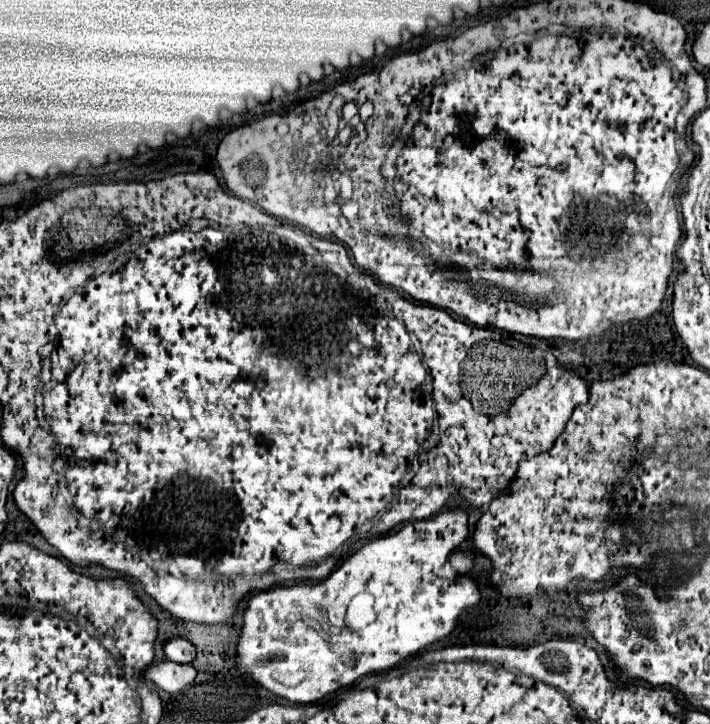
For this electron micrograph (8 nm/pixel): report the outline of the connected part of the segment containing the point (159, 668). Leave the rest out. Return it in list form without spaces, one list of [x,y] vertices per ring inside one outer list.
[[[160,662],[160,664],[154,664],[150,666],[144,676],[146,680],[152,680],[158,688],[174,694],[174,692],[180,692],[184,690],[186,686],[194,684],[194,678],[196,678],[196,668],[190,666],[190,664],[176,664],[176,662]]]

